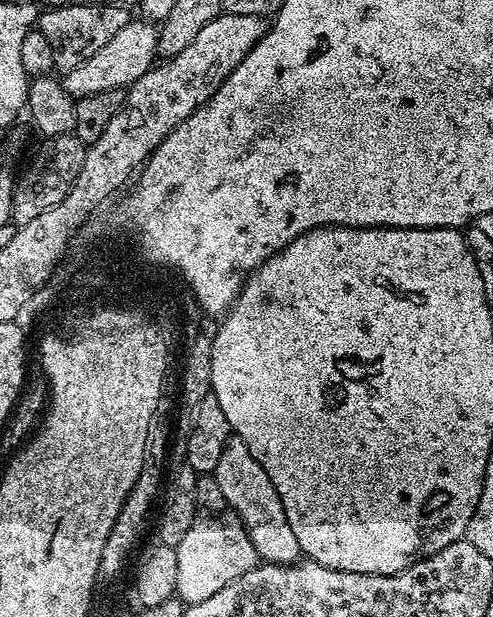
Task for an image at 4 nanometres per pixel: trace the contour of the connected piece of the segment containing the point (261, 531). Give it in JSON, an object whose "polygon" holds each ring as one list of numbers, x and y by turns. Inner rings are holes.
{"polygon":[[231,437,224,445,224,453,220,453,220,461,212,474,216,485,220,485,220,493,224,493,227,508,248,533,259,560,262,563,283,565,299,562,302,550,296,541,296,533,292,533,292,525,288,525,280,493,276,493,276,485,272,485,260,461,256,461,256,457,248,453,248,445,244,445,244,441,236,437]]}

